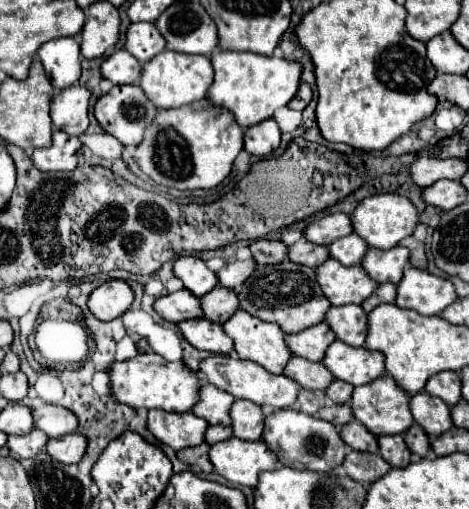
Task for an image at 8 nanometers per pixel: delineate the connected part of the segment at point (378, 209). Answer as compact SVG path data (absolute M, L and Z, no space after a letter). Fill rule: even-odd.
M383 193L383 195L371 195L363 199L353 211L351 219L353 219L355 233L361 235L369 247L389 249L389 247L395 247L401 239L413 235L419 223L419 211L407 197L401 197L395 193Z

